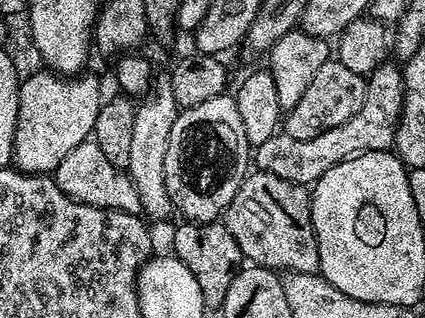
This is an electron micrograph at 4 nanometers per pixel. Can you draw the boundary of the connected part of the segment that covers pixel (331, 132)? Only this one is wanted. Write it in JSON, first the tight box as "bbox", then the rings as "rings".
{"bbox":[255,61,404,185],"rings":[[[386,61],[368,76],[363,105],[359,105],[359,113],[355,113],[351,121],[343,121],[343,125],[335,125],[335,129],[327,129],[327,133],[319,133],[319,137],[311,137],[307,141],[299,141],[284,133],[271,136],[255,149],[256,170],[283,177],[283,181],[312,185],[327,173],[327,169],[339,165],[344,159],[368,151],[390,150],[397,141],[397,122],[401,119],[404,100],[402,68],[398,64],[396,67],[393,61]]]}

